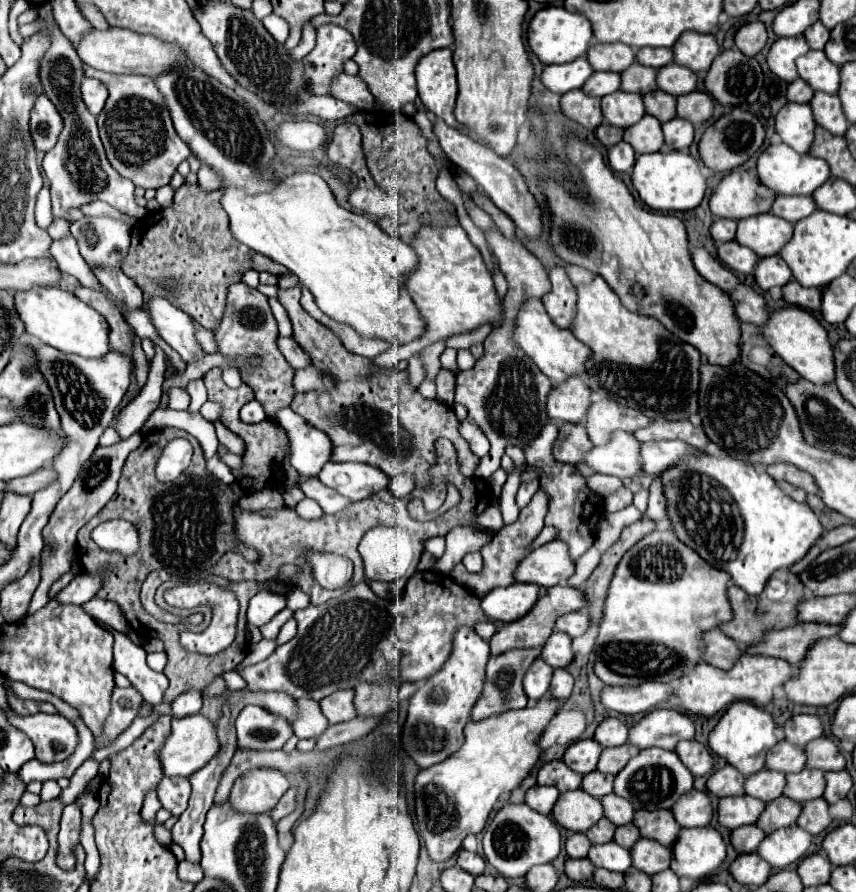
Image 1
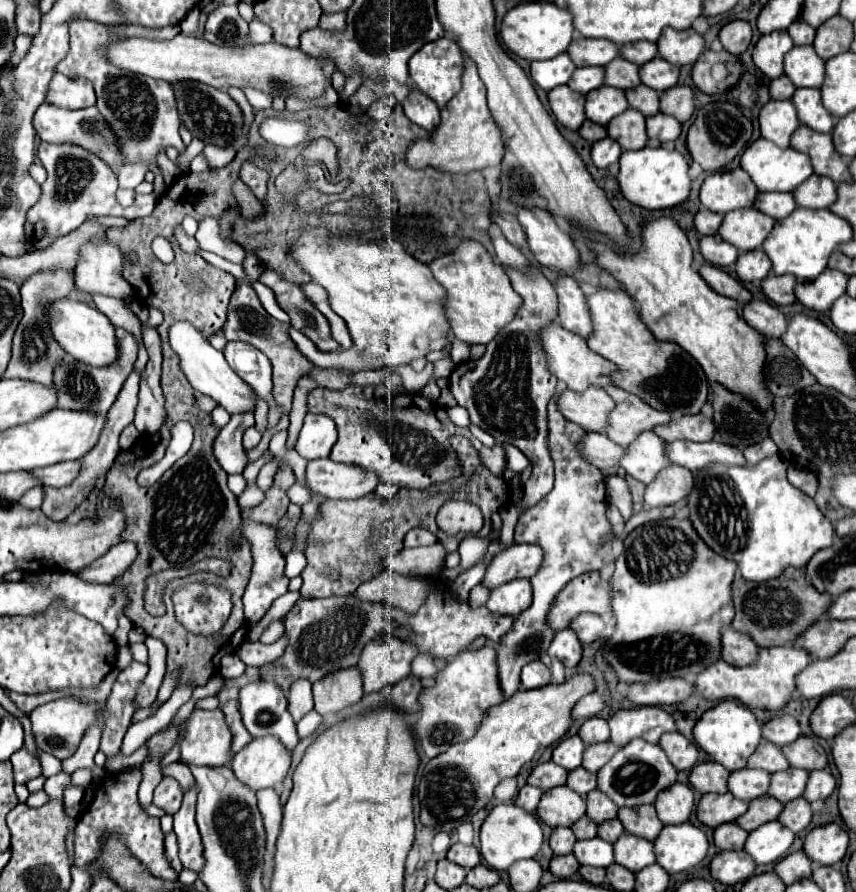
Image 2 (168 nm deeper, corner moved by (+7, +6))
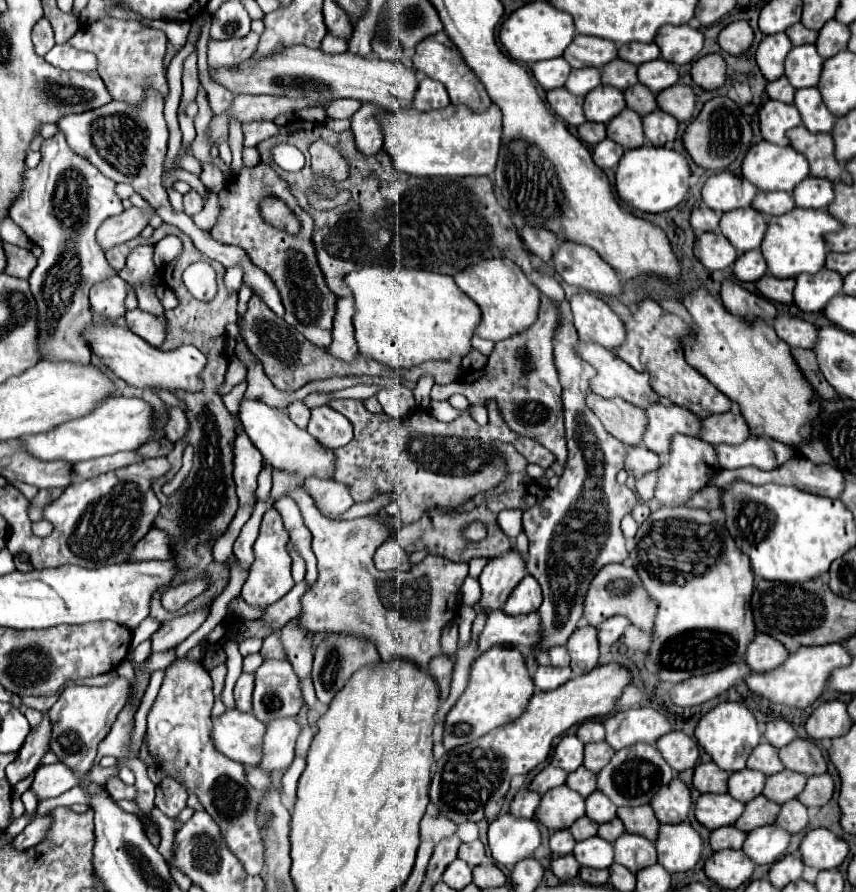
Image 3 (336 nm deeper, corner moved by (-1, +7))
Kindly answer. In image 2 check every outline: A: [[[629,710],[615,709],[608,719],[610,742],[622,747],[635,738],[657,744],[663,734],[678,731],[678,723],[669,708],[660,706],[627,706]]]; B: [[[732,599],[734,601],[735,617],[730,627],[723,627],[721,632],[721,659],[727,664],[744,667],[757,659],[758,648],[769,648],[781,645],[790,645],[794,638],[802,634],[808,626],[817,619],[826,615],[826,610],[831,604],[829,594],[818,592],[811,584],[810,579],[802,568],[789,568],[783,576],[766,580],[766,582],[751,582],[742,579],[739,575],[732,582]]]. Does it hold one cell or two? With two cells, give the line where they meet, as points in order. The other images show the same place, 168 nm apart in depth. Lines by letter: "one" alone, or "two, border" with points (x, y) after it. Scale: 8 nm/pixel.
A: one
B: two, border (730, 627), (747, 634), (758, 647)

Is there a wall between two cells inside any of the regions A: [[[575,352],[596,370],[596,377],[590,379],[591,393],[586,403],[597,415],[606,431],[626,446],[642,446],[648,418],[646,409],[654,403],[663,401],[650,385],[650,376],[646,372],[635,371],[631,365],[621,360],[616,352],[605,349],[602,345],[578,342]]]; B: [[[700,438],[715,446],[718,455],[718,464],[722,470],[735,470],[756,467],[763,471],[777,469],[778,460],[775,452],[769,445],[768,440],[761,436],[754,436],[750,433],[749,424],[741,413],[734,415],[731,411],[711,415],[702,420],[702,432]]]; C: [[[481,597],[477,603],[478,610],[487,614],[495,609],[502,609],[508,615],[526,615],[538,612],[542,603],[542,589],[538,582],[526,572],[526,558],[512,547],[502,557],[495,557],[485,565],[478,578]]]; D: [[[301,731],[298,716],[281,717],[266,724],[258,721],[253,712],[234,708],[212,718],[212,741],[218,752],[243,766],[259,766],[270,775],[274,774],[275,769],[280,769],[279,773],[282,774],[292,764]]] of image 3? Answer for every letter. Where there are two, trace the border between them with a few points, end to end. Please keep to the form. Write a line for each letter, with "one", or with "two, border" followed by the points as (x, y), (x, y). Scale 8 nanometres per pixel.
A: two, border (591, 392), (605, 398), (619, 397), (645, 410)
B: two, border (751, 434), (748, 438), (737, 444), (720, 443), (715, 446)
C: two, border (527, 573), (510, 592), (502, 608)
D: two, border (266, 724), (265, 732), (261, 738), (261, 760), (258, 765)

